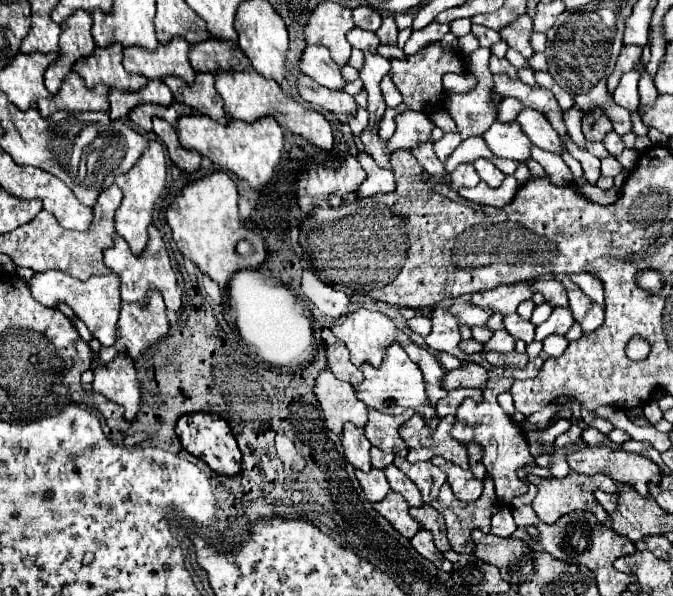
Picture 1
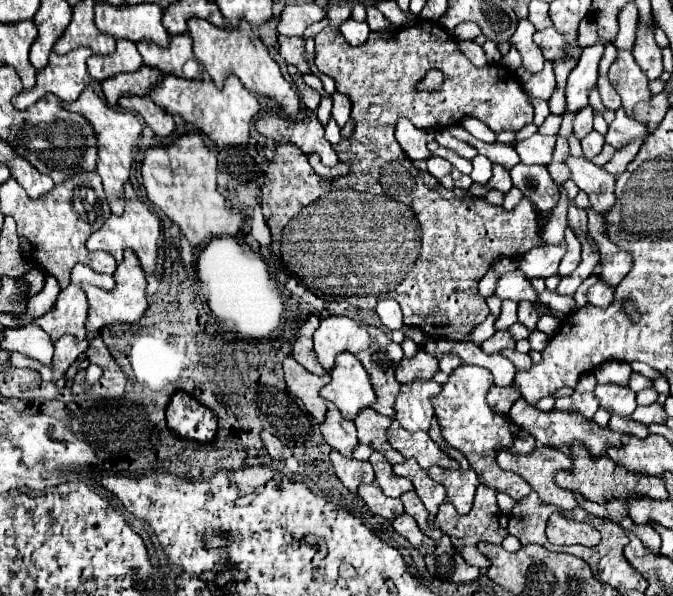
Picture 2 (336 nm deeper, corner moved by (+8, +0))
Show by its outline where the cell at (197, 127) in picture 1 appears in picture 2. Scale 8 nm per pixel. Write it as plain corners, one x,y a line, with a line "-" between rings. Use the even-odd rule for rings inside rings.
169,74
163,76
163,80
149,90
149,96
157,106
165,108
169,114
179,114
197,130
205,132
207,138
215,144
227,146
249,142
249,122
259,112
257,98
235,76
229,76
223,88
217,88
213,80
187,80

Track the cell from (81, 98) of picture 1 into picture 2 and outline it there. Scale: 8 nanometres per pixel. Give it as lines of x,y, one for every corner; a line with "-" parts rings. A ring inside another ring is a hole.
77,48
63,56
51,52
49,62
45,68
37,70
37,86
31,90
21,90
13,98
13,106
17,110
27,110
31,104
39,100
39,96
45,96
47,92
53,92
63,102
73,102
83,92
89,76
85,60
91,56
91,48

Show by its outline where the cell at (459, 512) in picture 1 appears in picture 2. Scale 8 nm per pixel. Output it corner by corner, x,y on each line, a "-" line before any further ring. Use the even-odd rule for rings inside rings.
483,484
477,486
475,504
473,504
473,510
471,510
467,516
457,514
457,510
453,508
453,504
443,502
441,508
439,508
439,514
437,514
437,518
435,518
435,528
439,528
443,534
447,534
447,536
453,540
453,546
455,546
455,548
459,550
459,554
465,558
465,562
471,564
471,566
481,568
481,572
485,572
485,570
491,566
491,562
477,550
477,544
479,544
479,542
501,544
503,538
509,534
507,530
503,530
503,534
501,534
501,526
499,526
499,506
497,506
497,500
495,500
495,490
489,488
489,486
483,486

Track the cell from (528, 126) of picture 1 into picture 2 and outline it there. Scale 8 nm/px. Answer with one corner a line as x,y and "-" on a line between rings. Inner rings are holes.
569,156
567,166
571,170
571,180
589,196
591,208
599,214
609,212
615,204
615,176
587,158

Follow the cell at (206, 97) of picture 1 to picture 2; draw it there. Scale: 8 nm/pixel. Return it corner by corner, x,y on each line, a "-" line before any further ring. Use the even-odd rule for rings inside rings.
187,32
171,36
169,48
161,48
149,40
139,40
137,50
143,58
143,64
159,68
163,74
177,74
177,76
183,76
183,64
195,58
191,48
191,36

